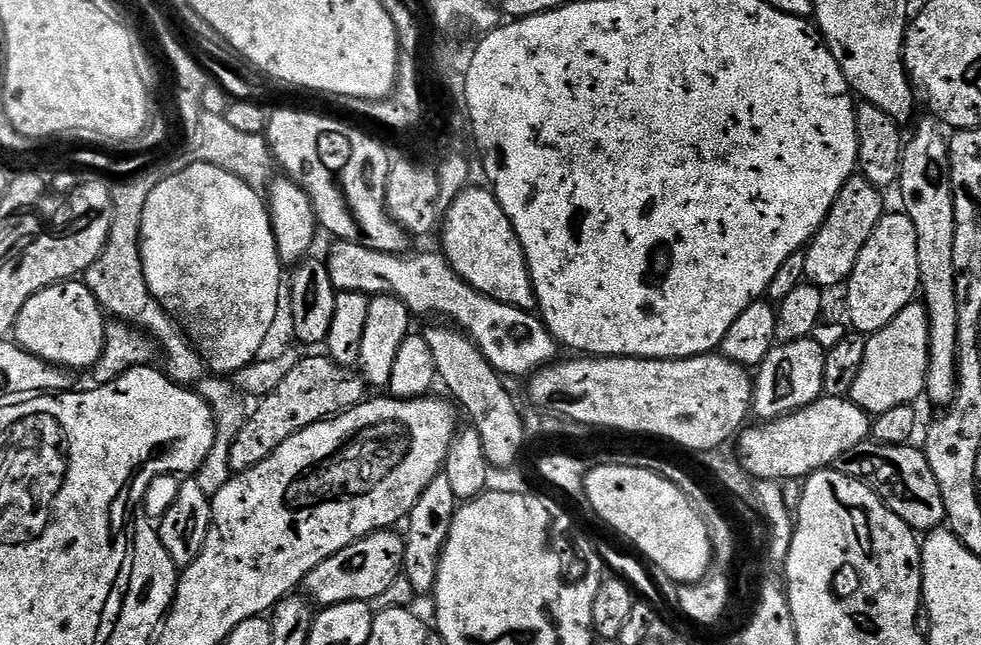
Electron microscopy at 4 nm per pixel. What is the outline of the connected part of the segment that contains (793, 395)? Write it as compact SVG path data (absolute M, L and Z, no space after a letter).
M814 338L773 346L754 376L752 412L757 416L755 419L760 422L779 420L781 416L789 416L799 408L819 400L824 395L822 370L825 351Z

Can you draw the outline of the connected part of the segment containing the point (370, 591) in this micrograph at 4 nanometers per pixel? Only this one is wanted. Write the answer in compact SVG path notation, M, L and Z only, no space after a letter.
M377 530L371 536L355 540L350 546L338 550L330 558L326 558L310 574L302 585L303 591L317 605L327 606L338 602L354 602L376 599L395 582L404 567L404 537L396 530Z

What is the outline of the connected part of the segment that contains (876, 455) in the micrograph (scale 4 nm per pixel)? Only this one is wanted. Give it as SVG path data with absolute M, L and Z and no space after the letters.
M865 442L854 446L854 450L846 450L846 454L836 460L834 467L836 471L870 486L883 498L884 505L902 518L902 522L906 522L917 533L927 534L945 523L942 490L923 451L919 447L912 447L911 443Z

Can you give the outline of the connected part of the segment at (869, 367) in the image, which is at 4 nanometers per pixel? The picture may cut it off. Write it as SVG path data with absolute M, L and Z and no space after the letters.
M923 303L907 304L899 314L881 332L873 332L868 336L866 358L862 358L862 370L858 370L858 378L854 382L854 390L850 399L864 412L873 417L881 416L886 410L894 410L903 404L915 405L919 396L925 395L924 383L928 373L928 309Z

